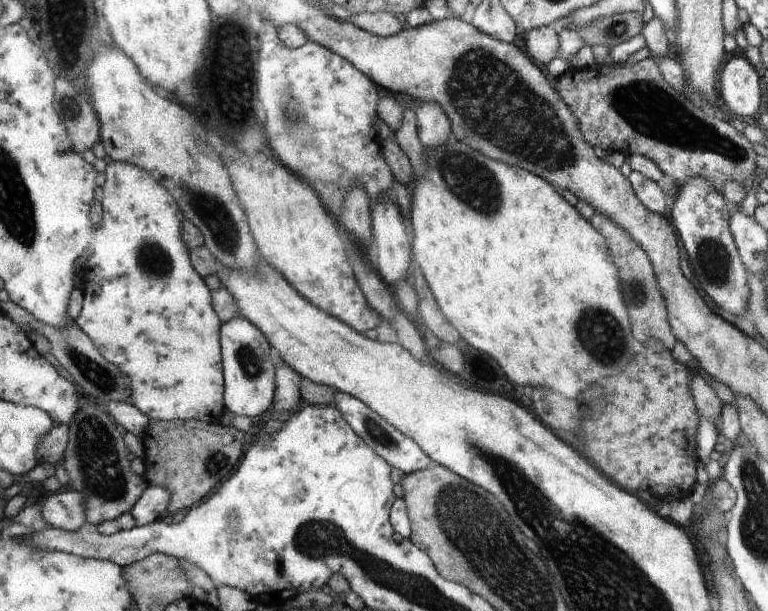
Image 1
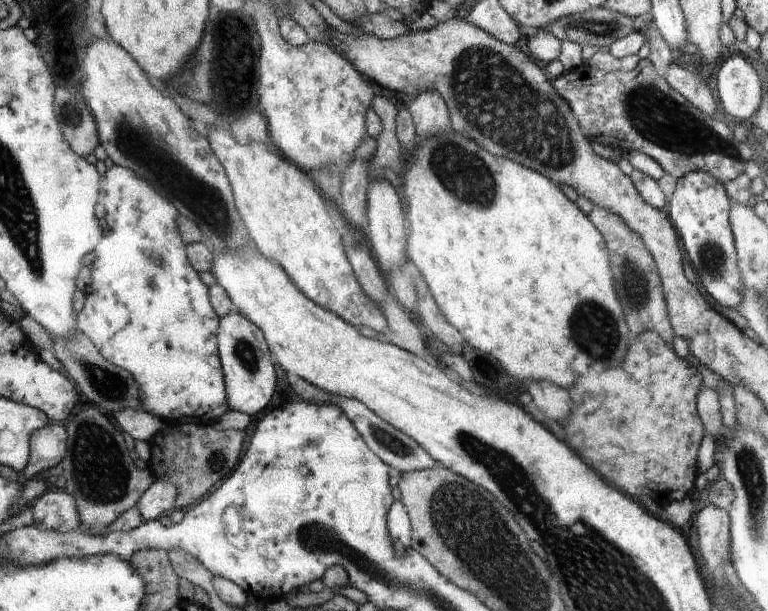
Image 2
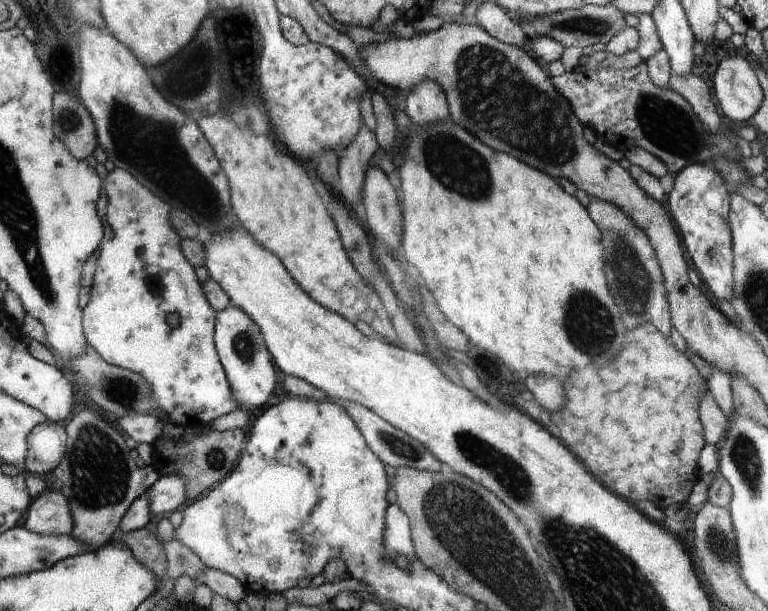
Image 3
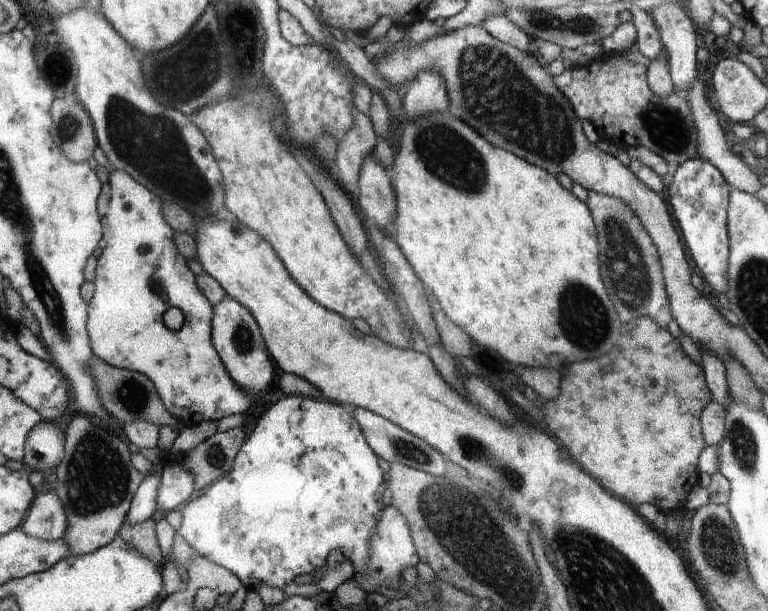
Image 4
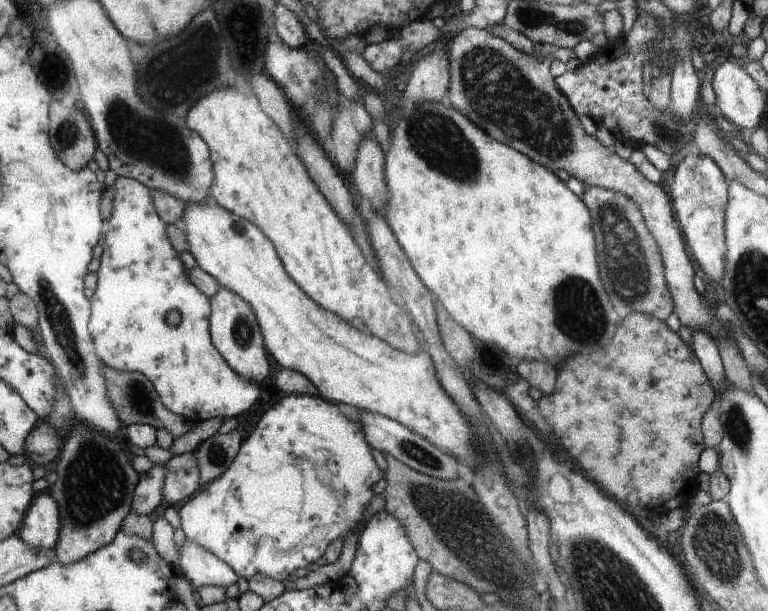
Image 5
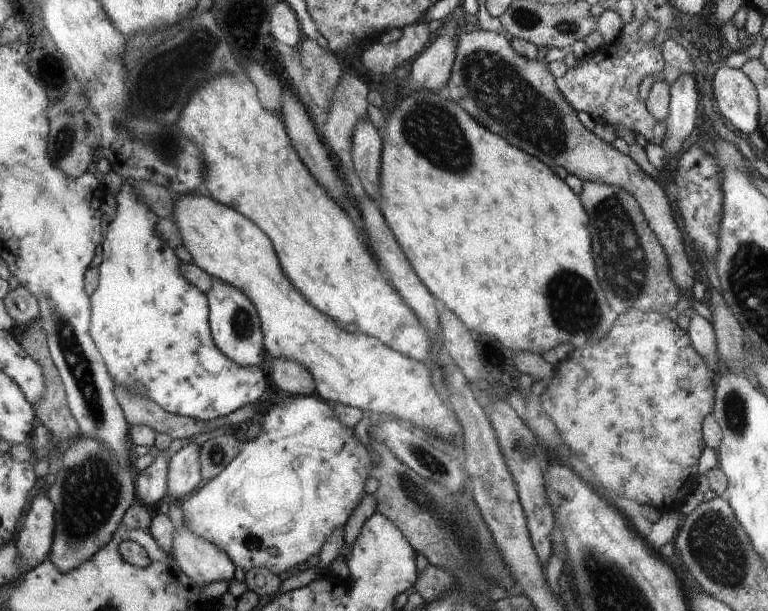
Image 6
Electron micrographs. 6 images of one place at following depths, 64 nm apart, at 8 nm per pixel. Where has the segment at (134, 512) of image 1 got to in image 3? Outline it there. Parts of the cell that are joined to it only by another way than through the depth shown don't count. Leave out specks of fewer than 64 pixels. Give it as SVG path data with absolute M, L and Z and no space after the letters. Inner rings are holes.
M165 474L147 491L150 500L150 514L166 514L180 510L186 502L186 482L181 476Z

